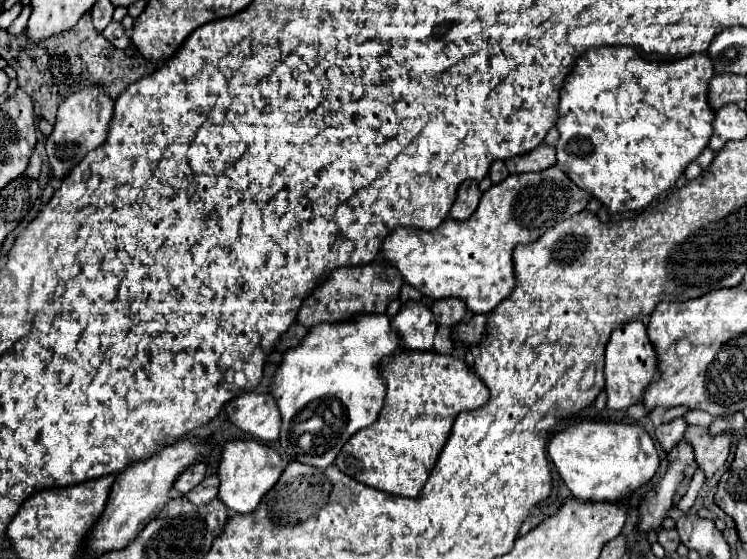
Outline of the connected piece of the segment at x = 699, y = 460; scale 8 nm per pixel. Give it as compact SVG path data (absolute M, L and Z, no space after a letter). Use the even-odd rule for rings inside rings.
M688 427L682 441L692 445L694 449L694 463L698 469L704 471L706 479L710 479L728 459L730 451L730 435L720 435L720 437L710 437L708 429L702 427Z

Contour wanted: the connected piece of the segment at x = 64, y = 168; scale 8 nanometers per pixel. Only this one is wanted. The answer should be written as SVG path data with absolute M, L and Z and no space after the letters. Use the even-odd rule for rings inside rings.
M82 89L80 93L74 93L60 105L54 131L46 139L46 155L56 179L64 179L82 161L82 157L88 151L100 147L106 141L112 111L114 111L114 101L108 101L108 97L100 93L100 89Z

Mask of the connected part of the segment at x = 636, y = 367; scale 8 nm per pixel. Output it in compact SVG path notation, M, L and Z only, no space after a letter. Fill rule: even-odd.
M630 321L612 331L610 341L606 345L606 407L608 409L628 409L636 401L640 401L640 393L648 387L648 381L656 377L656 353L652 353L652 343L648 341L646 325L642 321Z

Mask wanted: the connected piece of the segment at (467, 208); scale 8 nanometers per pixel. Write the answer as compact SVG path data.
M464 181L458 187L458 195L456 195L456 201L450 209L450 217L458 219L458 221L468 219L476 211L476 207L480 203L480 197L482 197L482 191L478 189L478 183Z

